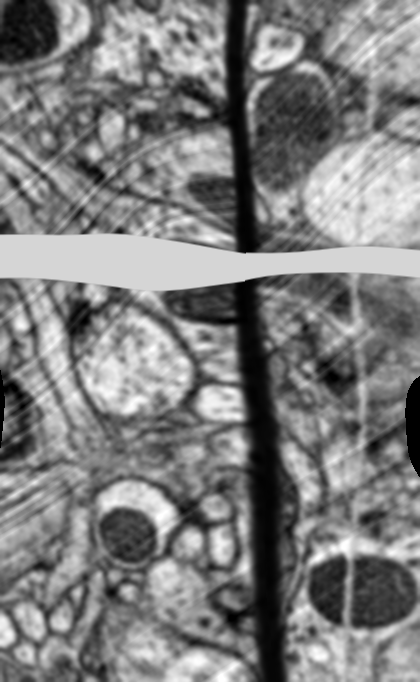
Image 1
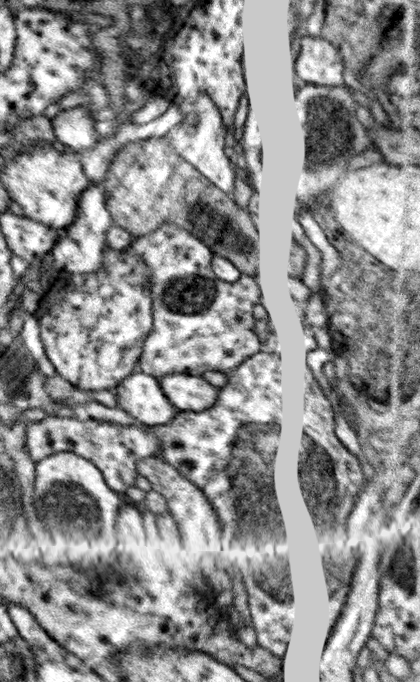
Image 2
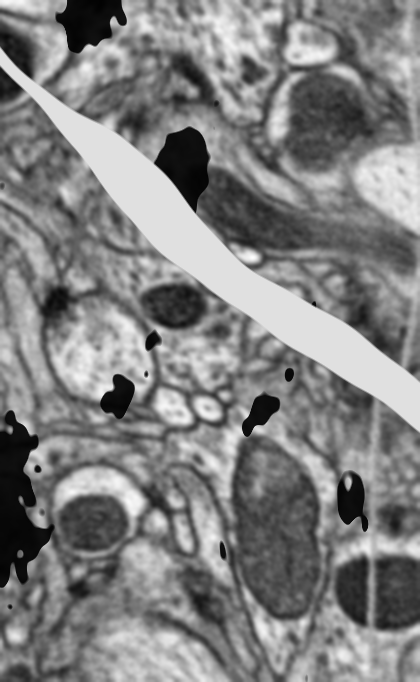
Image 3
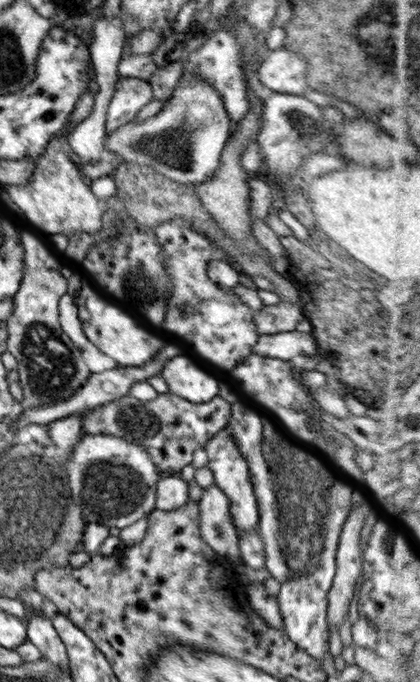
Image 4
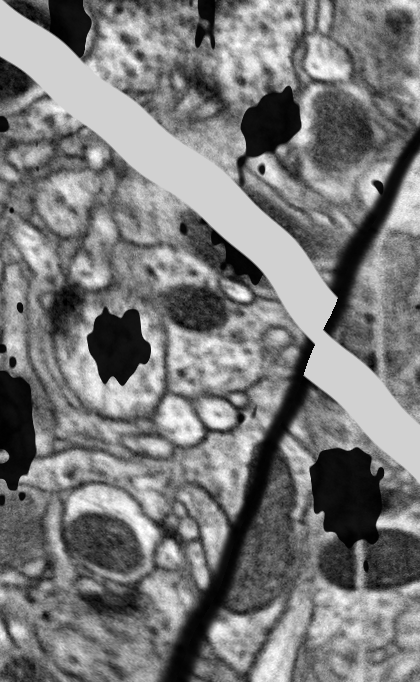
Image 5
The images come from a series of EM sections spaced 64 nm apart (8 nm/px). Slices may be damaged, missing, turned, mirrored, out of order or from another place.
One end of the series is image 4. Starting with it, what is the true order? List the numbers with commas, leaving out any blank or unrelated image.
4, 2, 5, 3, 1

